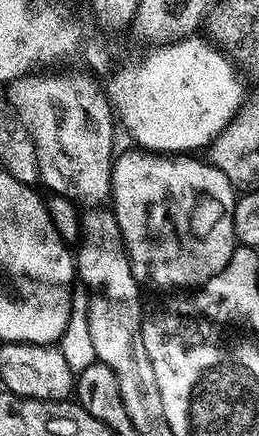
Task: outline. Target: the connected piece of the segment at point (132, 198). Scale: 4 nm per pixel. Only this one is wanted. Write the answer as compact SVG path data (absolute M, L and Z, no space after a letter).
M131 148L125 154L122 152L115 155L112 163L112 183L110 193L110 209L116 215L118 220L118 228L122 232L122 240L124 247L128 253L130 260L130 268L134 272L136 281L141 287L157 286L160 290L172 290L168 292L184 292L189 288L199 288L204 283L209 282L214 276L218 276L218 272L222 272L226 268L226 264L230 264L230 256L236 251L237 241L234 232L234 208L236 207L236 199L238 197L237 187L233 186L231 180L224 173L213 166L207 160L201 160L196 156L185 156L184 154L171 154L165 152L153 152L151 149Z

